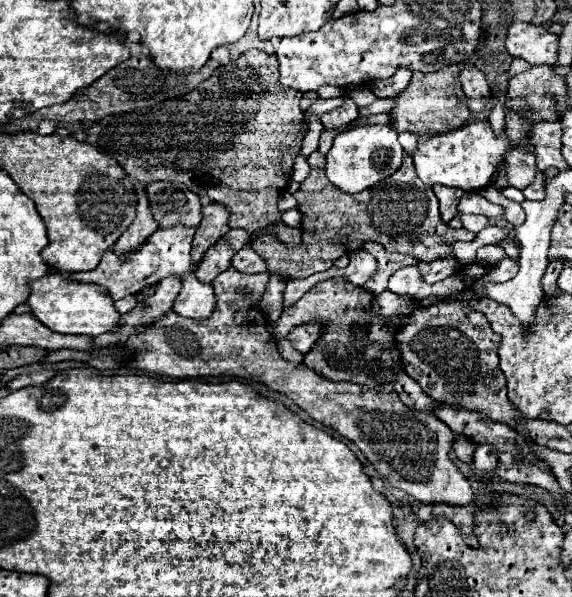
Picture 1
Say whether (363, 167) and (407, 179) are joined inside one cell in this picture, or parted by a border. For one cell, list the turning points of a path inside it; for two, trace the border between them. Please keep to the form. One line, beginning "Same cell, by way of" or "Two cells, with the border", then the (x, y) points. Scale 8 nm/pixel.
Two cells, with the border (326, 156), (325, 170), (327, 178), (343, 192), (356, 194), (394, 174), (401, 167), (404, 151)

